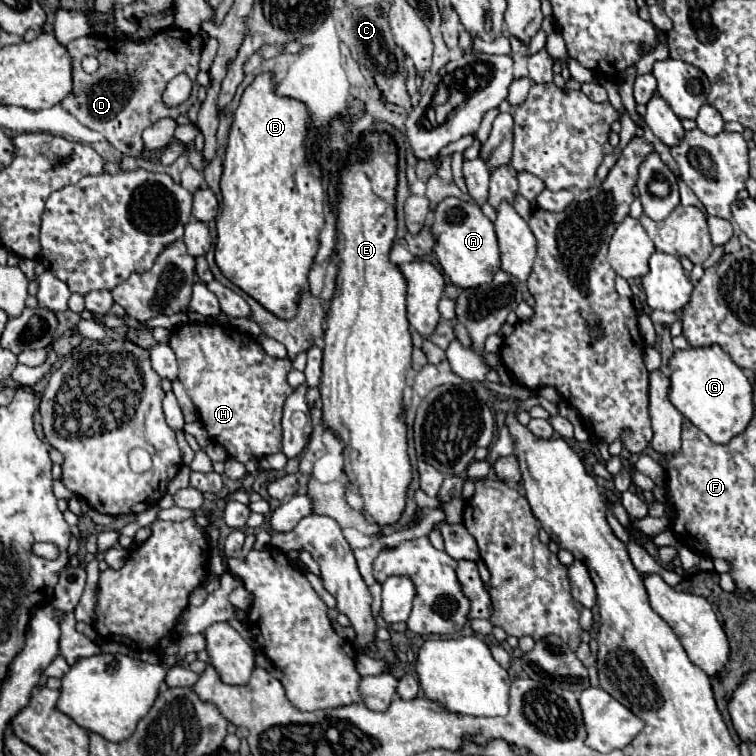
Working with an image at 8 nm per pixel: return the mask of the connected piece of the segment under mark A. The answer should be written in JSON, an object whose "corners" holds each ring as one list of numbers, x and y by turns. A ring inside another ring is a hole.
{"corners":[[445,198,433,212,431,232,435,236,433,252,437,254,443,272,455,286,477,288,489,284,489,280,493,280,493,276,499,272,501,260,493,222,481,212,477,204,463,202,459,198]]}

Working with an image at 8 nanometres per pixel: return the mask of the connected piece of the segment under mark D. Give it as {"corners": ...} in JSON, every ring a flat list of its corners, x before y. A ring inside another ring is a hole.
{"corners":[[169,28,167,32,157,34,155,40,151,40,149,44,135,44,129,40,111,40,97,36,83,36,71,40,67,44,67,52,71,56,73,66,73,90,61,102,61,106,83,126,101,132,119,152,127,156,139,156,143,150,141,132,145,128,149,128,161,118,177,118,181,114,187,114,191,106,199,104,199,84,195,82,195,76,199,72,201,50,193,50,183,38,189,38,187,32],[85,56,93,56,99,60,99,70,95,74,83,72,81,60],[181,72,185,72,193,80,191,98,179,108,167,108,161,100,161,94,167,82]]}

